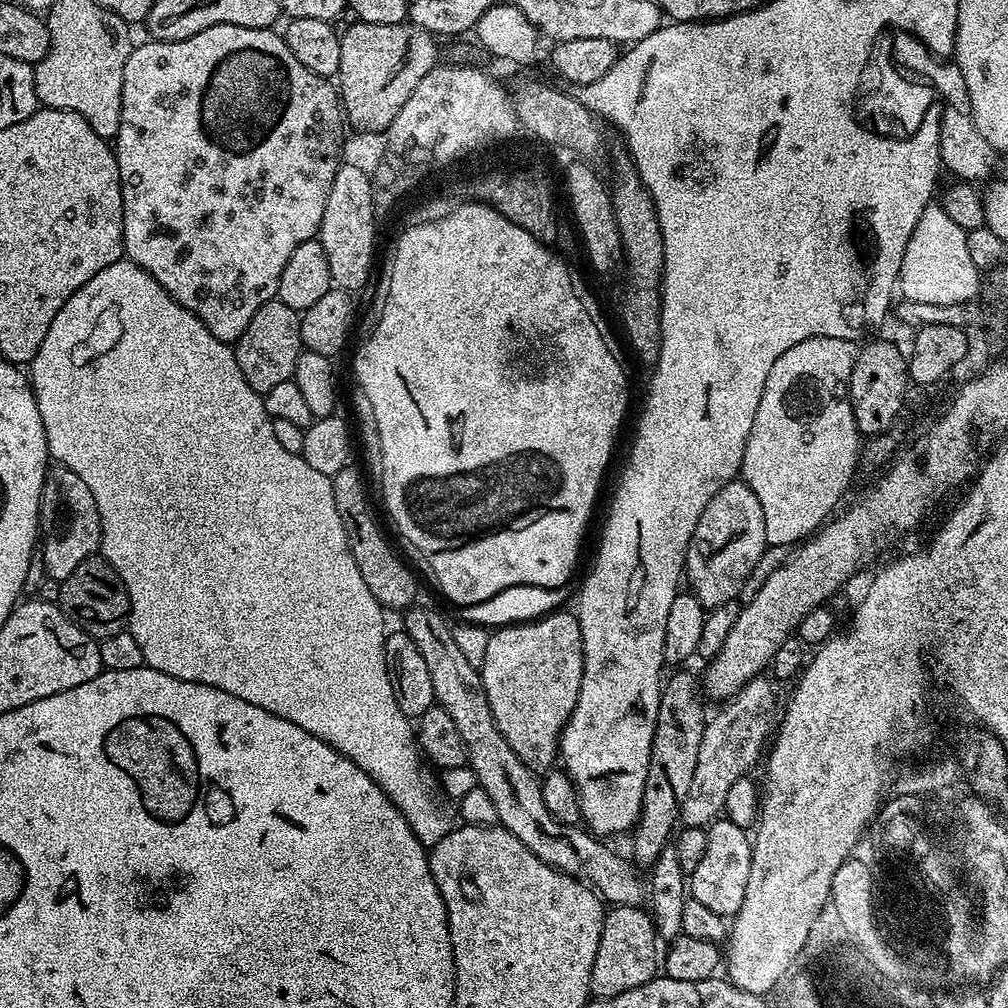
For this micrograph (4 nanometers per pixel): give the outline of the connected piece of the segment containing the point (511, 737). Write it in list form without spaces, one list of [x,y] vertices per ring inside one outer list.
[[[557,610],[528,623],[497,627],[488,637],[486,658],[478,666],[502,738],[533,770],[548,770],[557,763],[560,735],[568,725],[582,686],[582,630],[575,615],[566,611]]]

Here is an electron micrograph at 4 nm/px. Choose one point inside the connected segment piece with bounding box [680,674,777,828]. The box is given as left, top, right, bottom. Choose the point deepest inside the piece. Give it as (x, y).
(732, 741)

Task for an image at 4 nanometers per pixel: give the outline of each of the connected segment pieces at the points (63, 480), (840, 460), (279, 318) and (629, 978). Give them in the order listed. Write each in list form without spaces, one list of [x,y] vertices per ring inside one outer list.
[[[53,467],[44,479],[44,489],[40,495],[40,531],[42,552],[44,548],[44,568],[54,580],[64,580],[88,556],[100,546],[100,519],[98,506],[94,506],[94,494],[90,494],[86,482],[69,468]]]
[[[806,338],[802,342],[798,342],[798,346],[790,346],[790,350],[786,350],[786,354],[782,354],[778,358],[778,362],[774,362],[774,366],[770,366],[770,378],[766,378],[766,390],[762,390],[762,402],[758,402],[758,414],[754,414],[754,426],[750,426],[750,438],[746,442],[744,461],[740,467],[742,480],[758,496],[758,500],[762,504],[766,538],[769,545],[789,546],[788,544],[794,544],[793,546],[796,546],[808,540],[837,511],[836,503],[843,498],[844,491],[852,484],[852,475],[855,474],[856,463],[860,460],[860,443],[862,443],[862,437],[856,431],[854,410],[848,397],[848,383],[850,374],[854,370],[857,351],[857,345],[851,340]]]
[[[279,298],[266,302],[250,318],[250,326],[237,338],[234,351],[238,358],[238,366],[250,382],[255,392],[266,393],[274,386],[293,379],[296,374],[296,363],[302,351],[300,342],[301,313],[286,306]]]
[[[621,904],[609,907],[604,914],[598,954],[594,954],[594,970],[590,974],[591,995],[603,998],[626,994],[626,990],[634,990],[653,980],[658,972],[656,940],[656,923],[643,907]]]

